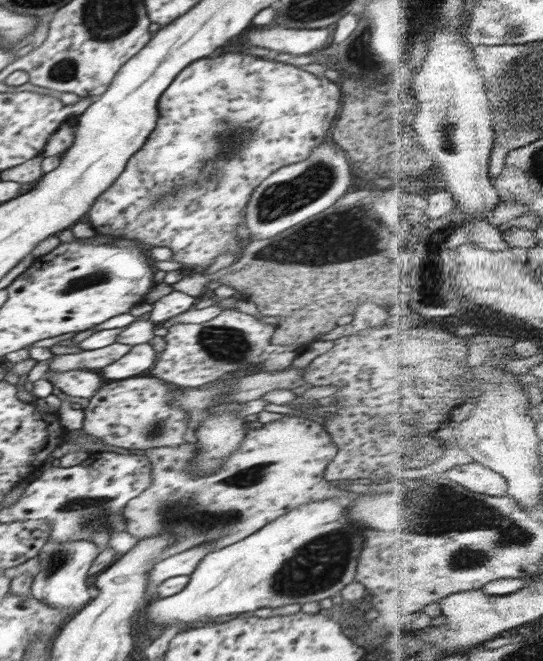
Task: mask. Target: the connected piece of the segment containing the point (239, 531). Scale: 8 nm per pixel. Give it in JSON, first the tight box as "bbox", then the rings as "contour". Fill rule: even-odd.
{"bbox":[123,415,344,560],"contour":[[[288,415],[264,425],[256,432],[248,428],[246,439],[240,442],[239,449],[223,462],[224,466],[220,472],[216,472],[214,476],[211,474],[208,478],[200,478],[200,476],[194,478],[195,474],[188,472],[188,462],[195,460],[194,454],[199,453],[199,448],[195,445],[198,439],[193,433],[189,436],[190,438],[186,438],[180,446],[161,446],[144,450],[144,454],[152,462],[152,478],[154,478],[152,486],[128,501],[128,504],[123,507],[127,532],[138,540],[156,535],[170,535],[175,540],[171,546],[161,552],[159,560],[209,542],[213,542],[215,550],[224,548],[254,534],[297,506],[344,496],[341,490],[323,475],[324,469],[337,451],[325,426],[314,420]],[[252,448],[264,452],[252,452]],[[254,466],[262,468],[260,470],[262,476],[258,476],[254,484],[236,486],[236,484],[222,482]],[[212,484],[216,486],[210,488],[210,496],[202,496],[202,494],[192,496],[198,492],[198,486],[208,488]]]}

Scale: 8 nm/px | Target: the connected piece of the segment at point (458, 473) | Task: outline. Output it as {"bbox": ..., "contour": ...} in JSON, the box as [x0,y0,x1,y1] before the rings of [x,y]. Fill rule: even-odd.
{"bbox":[446,461,509,496],"contour":[[[475,461],[446,470],[447,478],[471,488],[474,492],[492,496],[509,494],[509,480],[501,473]]]}

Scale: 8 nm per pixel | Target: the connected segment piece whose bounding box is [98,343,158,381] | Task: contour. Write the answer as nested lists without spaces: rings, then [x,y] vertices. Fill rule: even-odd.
[[[148,343],[138,344],[133,346],[122,359],[116,360],[98,373],[102,378],[108,378],[110,381],[132,378],[152,369],[157,354]]]

